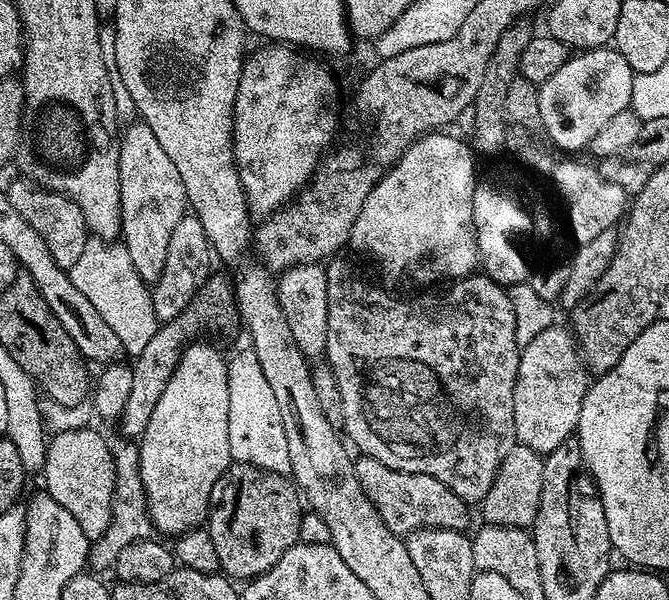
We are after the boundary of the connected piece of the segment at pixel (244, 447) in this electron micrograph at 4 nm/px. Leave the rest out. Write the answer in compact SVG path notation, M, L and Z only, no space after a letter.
M244 350L228 360L228 389L230 390L230 454L237 464L253 464L262 470L291 473L290 454L286 450L280 413L276 411L270 382L258 366L258 358L251 350Z

